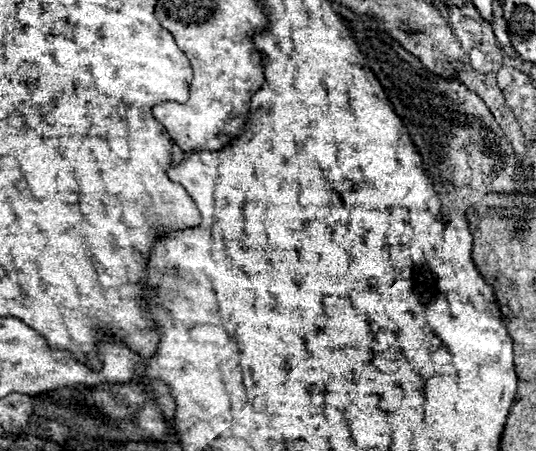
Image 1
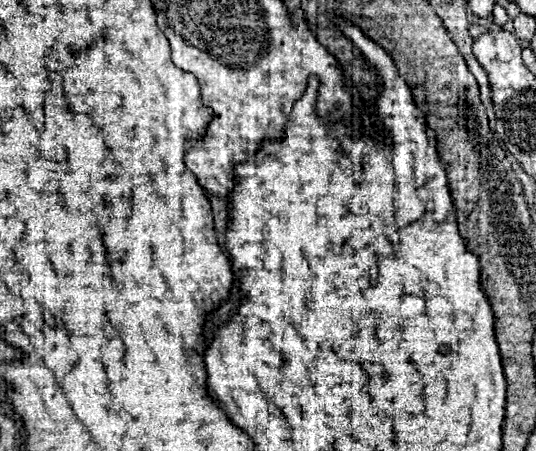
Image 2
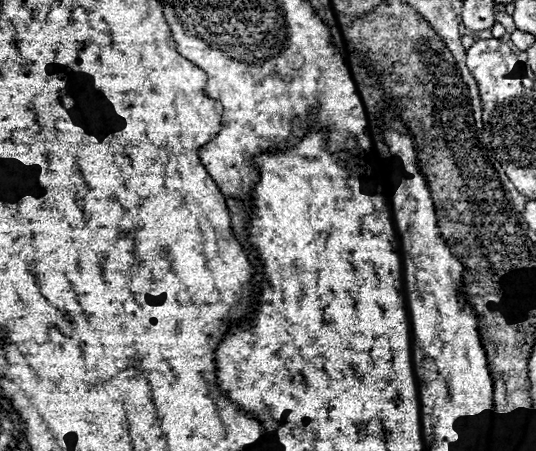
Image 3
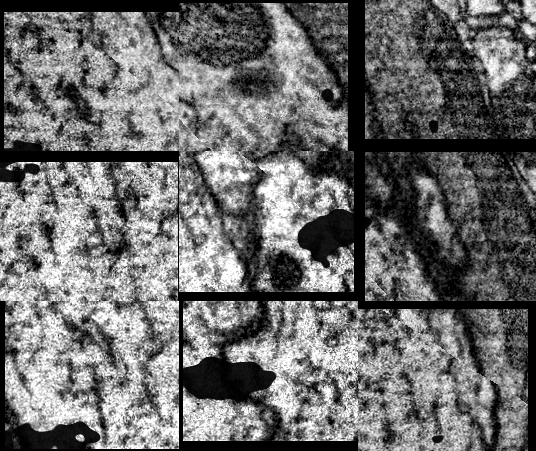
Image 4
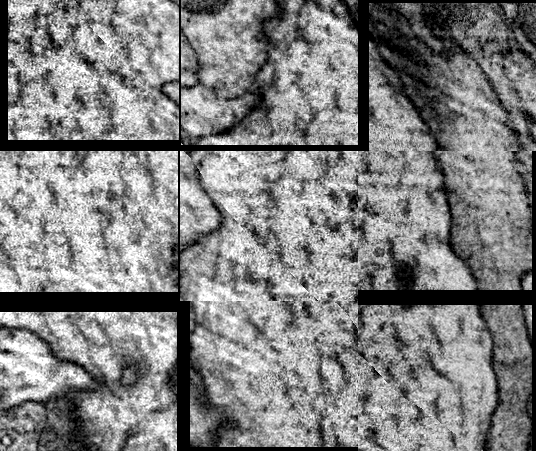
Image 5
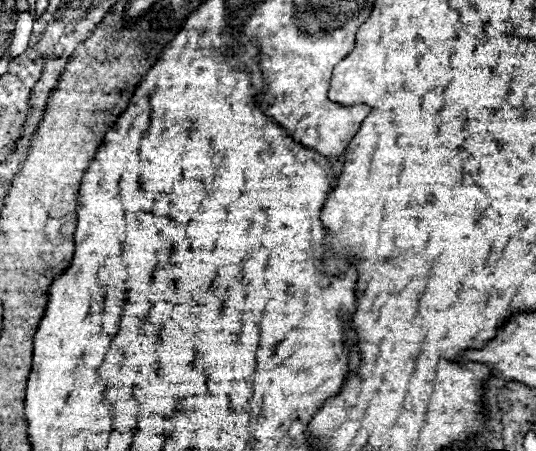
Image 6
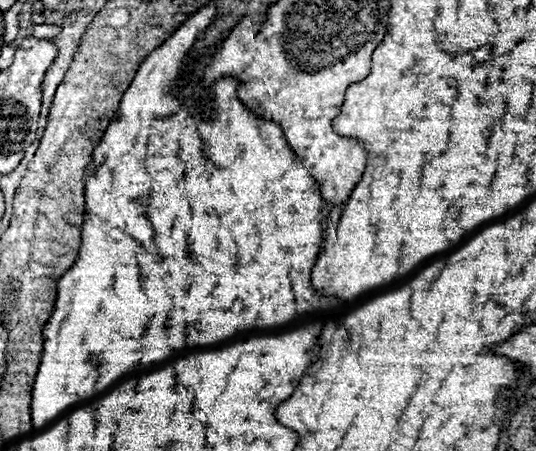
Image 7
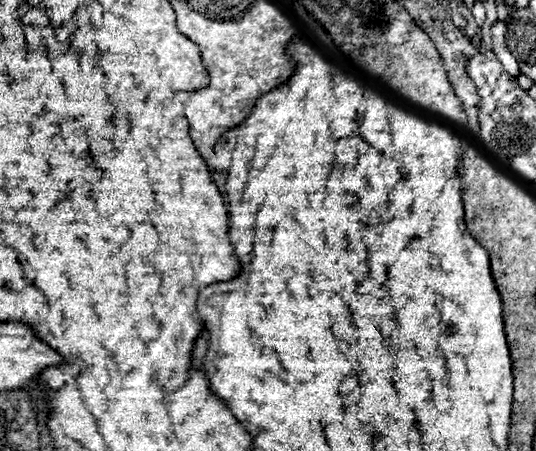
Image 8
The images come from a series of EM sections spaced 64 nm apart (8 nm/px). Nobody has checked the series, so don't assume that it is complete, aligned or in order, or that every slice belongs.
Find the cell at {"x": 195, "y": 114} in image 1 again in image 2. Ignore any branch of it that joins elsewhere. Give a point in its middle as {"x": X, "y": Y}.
{"x": 255, "y": 68}

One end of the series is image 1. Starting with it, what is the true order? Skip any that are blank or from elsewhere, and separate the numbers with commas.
1, 5, 6, 8, 7, 2, 3, 4

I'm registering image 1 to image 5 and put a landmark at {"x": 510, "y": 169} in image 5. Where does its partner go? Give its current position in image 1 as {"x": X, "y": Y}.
{"x": 531, "y": 178}

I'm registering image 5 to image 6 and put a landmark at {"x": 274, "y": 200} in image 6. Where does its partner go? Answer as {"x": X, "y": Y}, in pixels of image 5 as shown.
{"x": 255, "y": 192}

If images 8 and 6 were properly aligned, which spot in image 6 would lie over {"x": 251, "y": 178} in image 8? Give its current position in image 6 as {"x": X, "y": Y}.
{"x": 284, "y": 200}

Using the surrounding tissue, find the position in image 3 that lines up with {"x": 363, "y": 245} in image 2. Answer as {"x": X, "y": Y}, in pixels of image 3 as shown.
{"x": 378, "y": 250}

